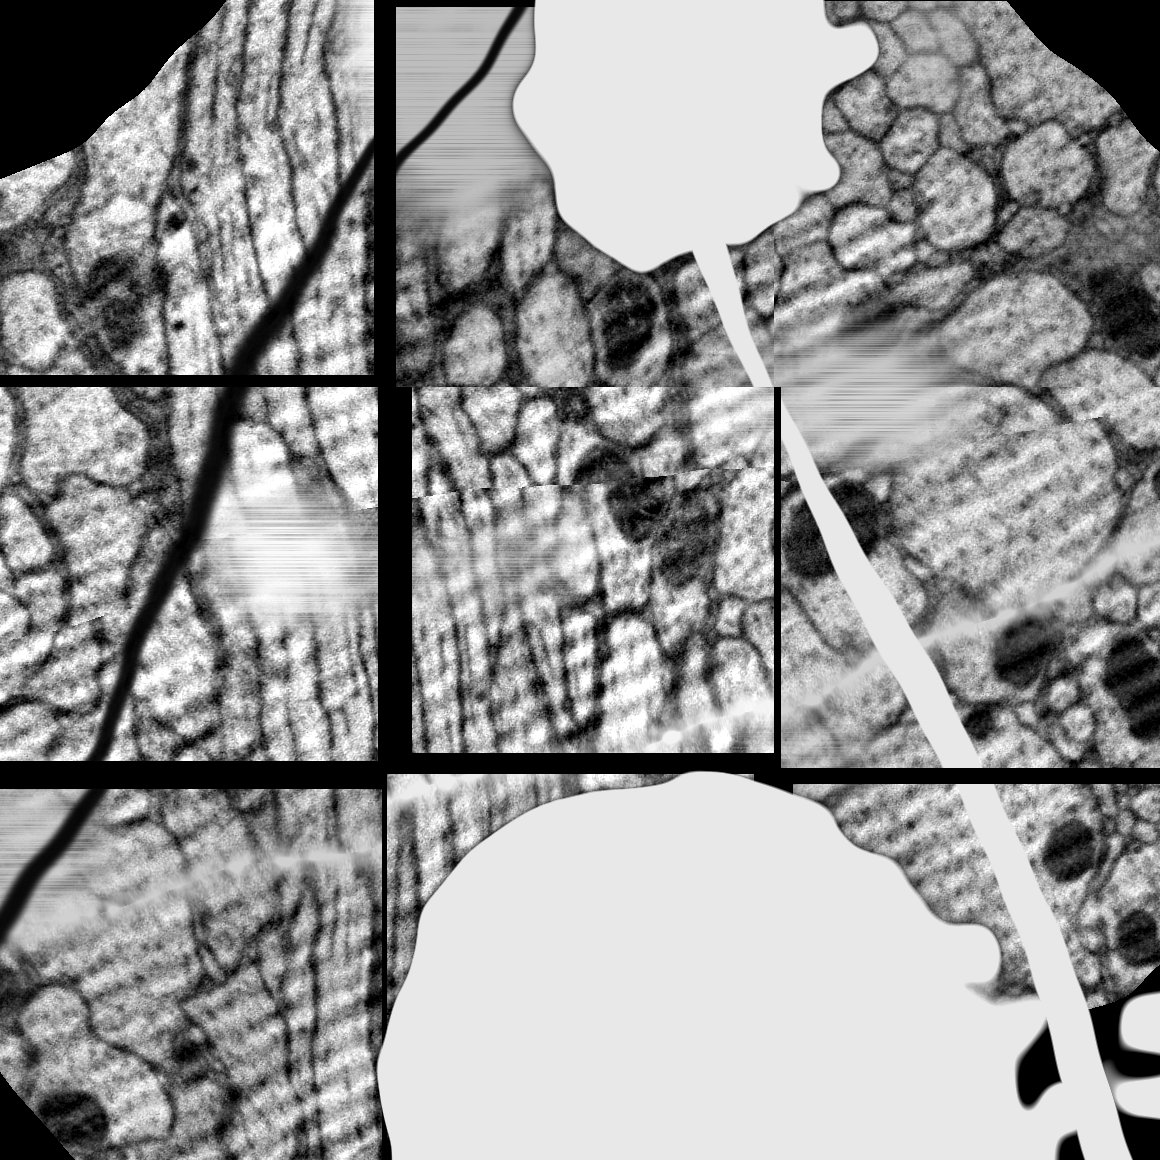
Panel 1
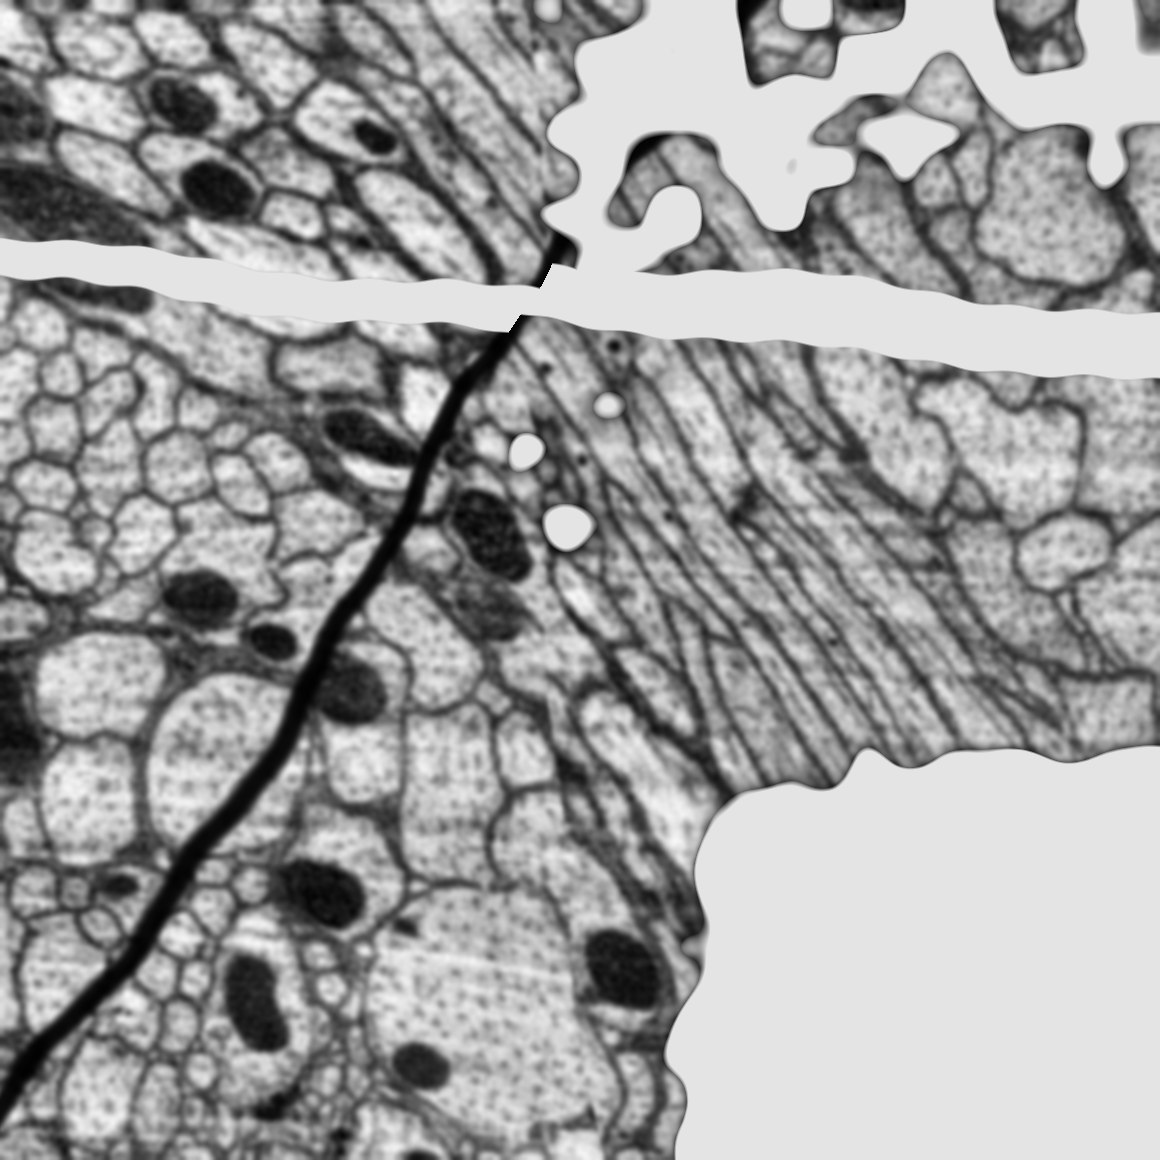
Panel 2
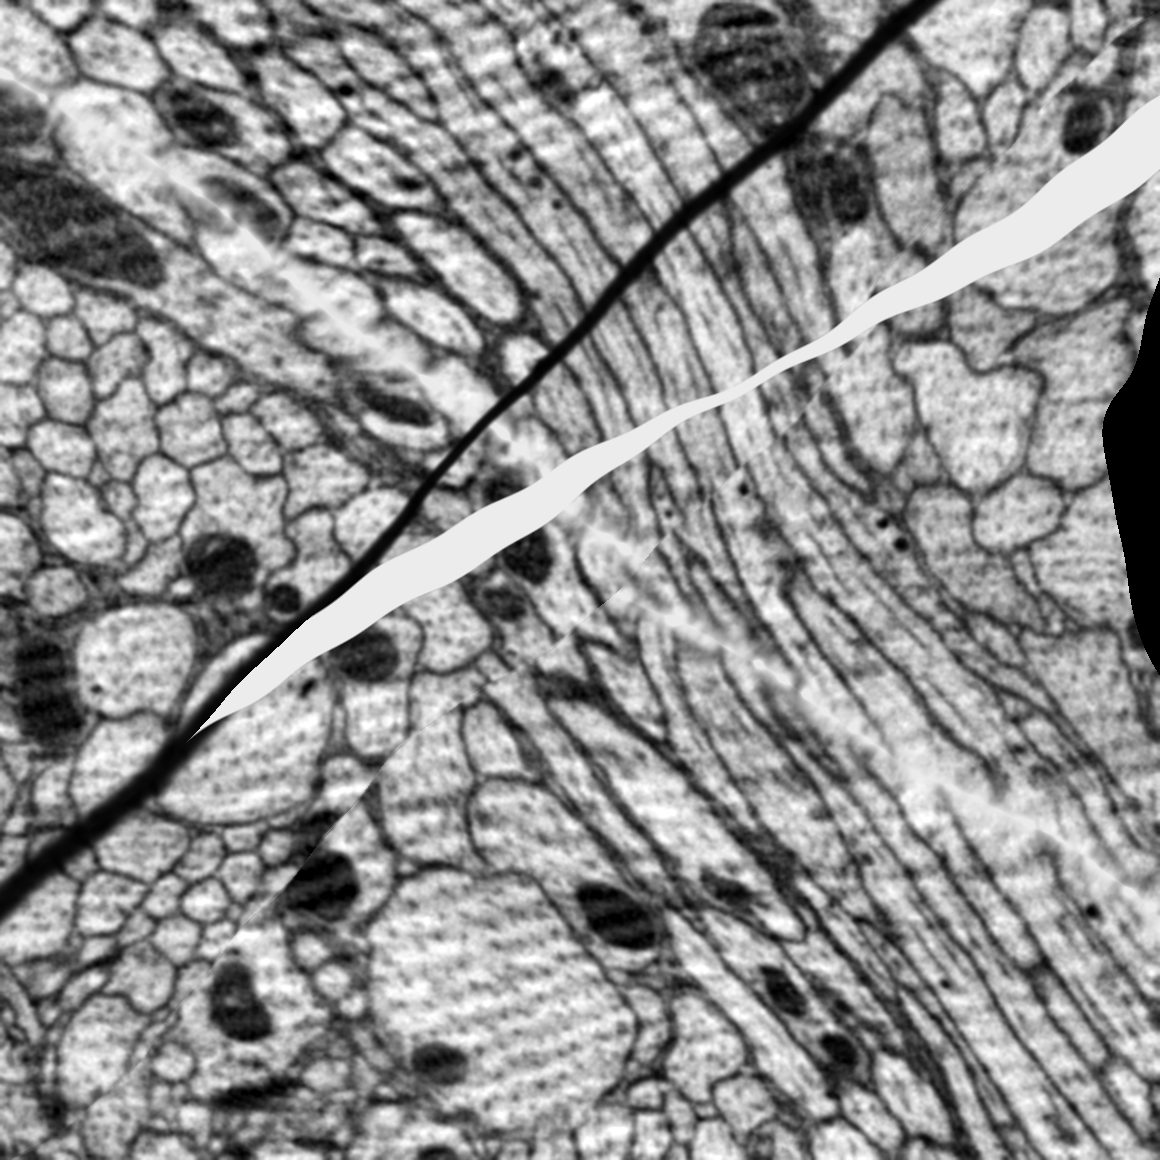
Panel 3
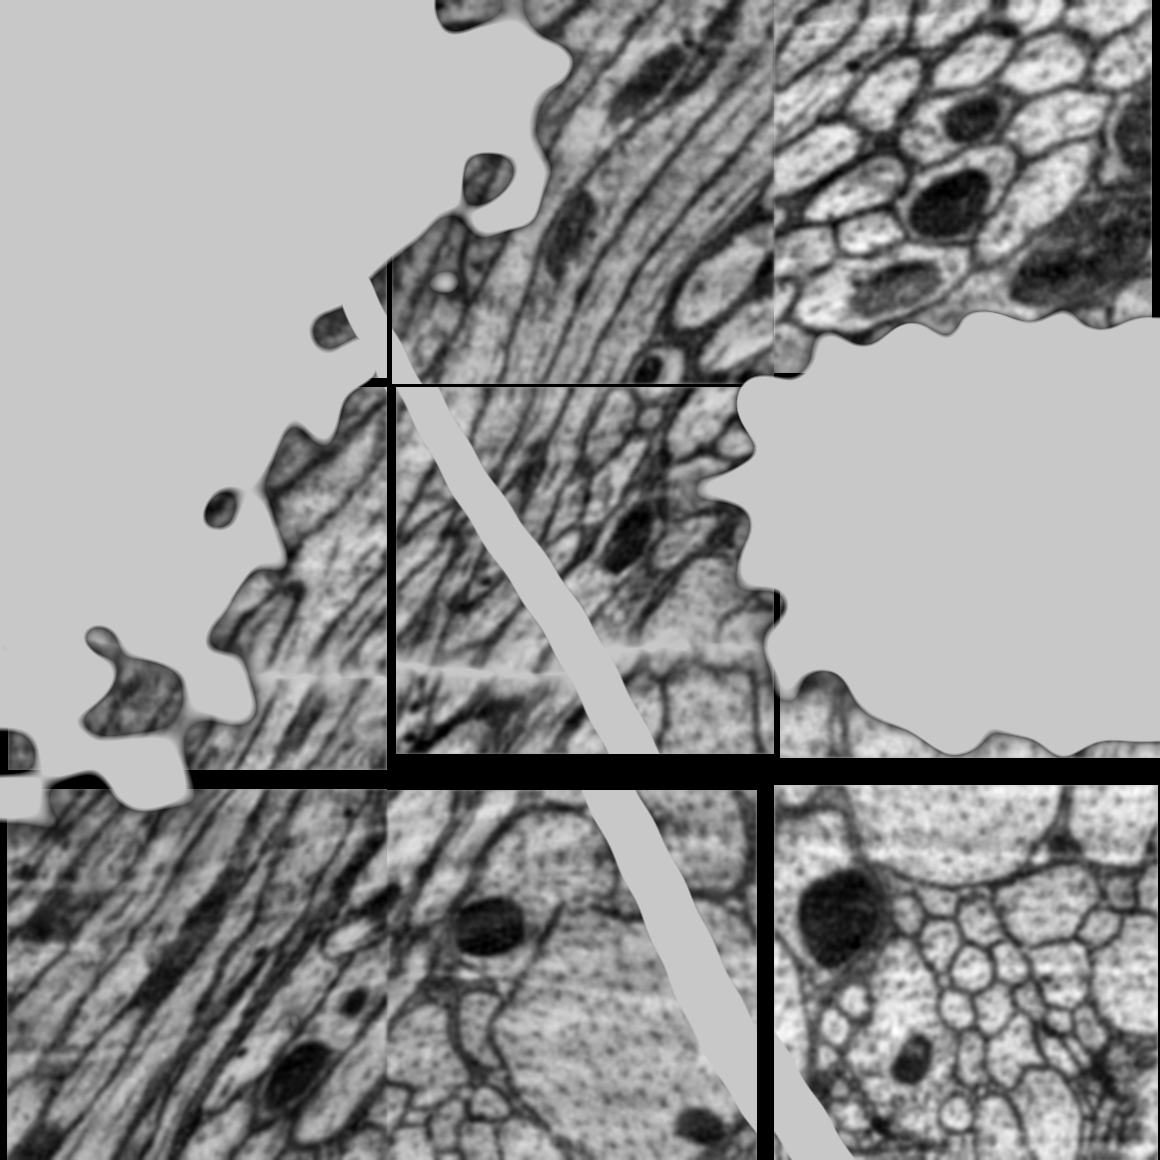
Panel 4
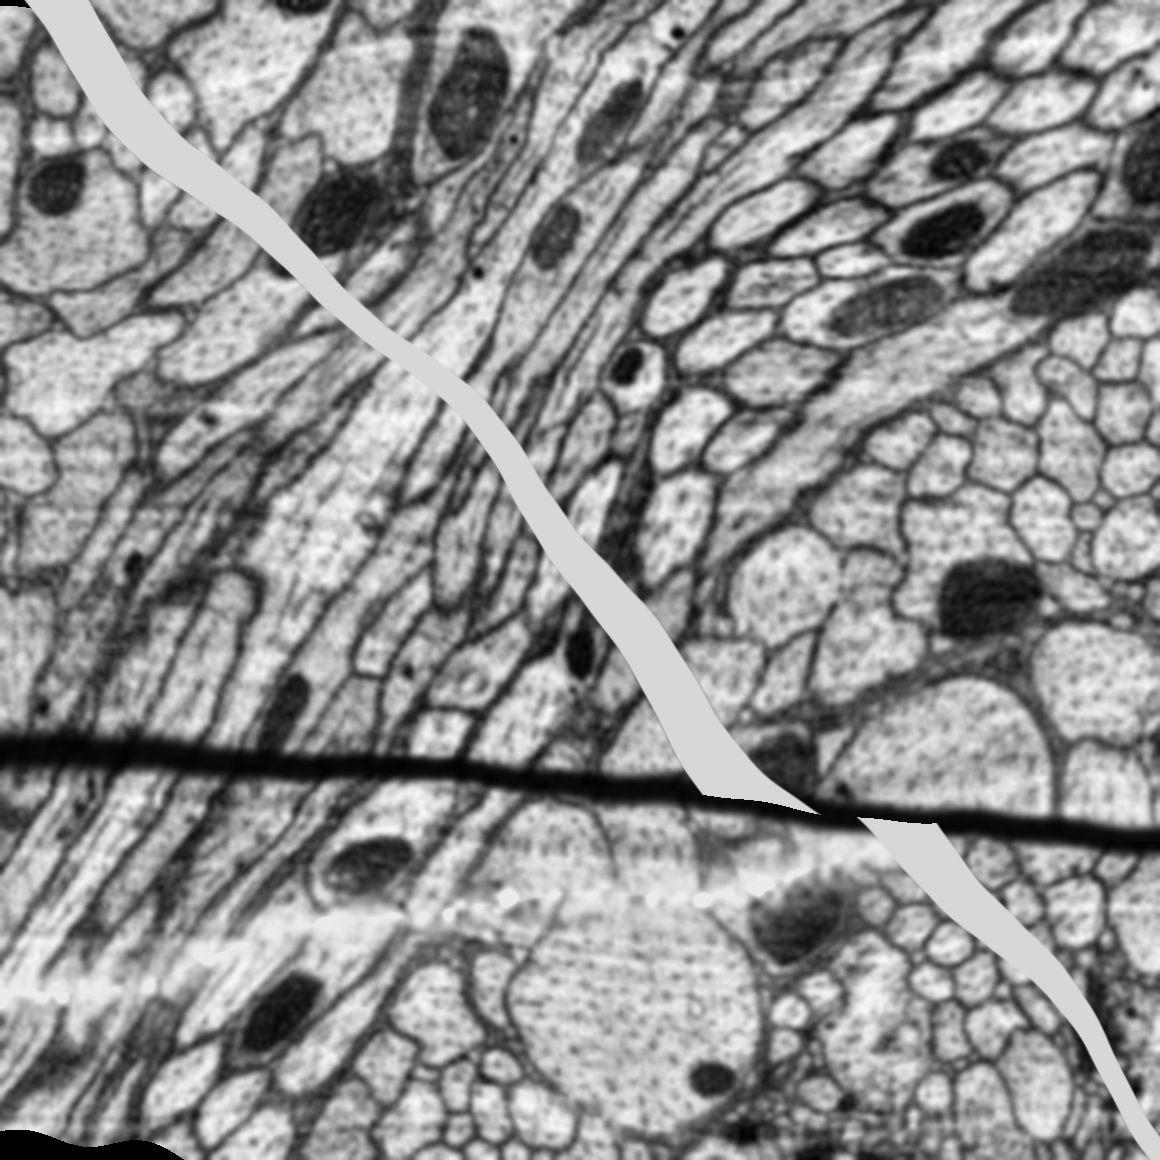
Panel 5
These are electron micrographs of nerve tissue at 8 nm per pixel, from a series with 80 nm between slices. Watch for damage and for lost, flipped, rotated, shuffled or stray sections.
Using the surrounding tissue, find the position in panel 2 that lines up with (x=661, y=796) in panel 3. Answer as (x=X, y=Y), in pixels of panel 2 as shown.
(x=697, y=819)

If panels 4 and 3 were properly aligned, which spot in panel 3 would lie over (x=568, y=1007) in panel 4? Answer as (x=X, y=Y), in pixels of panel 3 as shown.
(x=565, y=982)

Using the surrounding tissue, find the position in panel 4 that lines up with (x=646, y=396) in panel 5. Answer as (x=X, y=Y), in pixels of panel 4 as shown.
(x=658, y=396)

